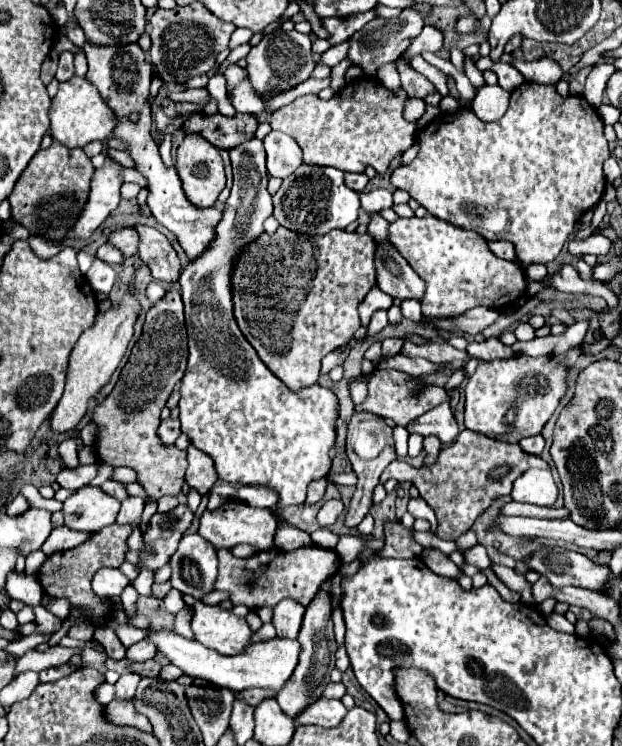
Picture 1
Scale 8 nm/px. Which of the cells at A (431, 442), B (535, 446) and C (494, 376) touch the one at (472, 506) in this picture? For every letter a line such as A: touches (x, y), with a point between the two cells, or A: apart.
A: touches (435, 458)
B: touches (527, 453)
C: touches (491, 437)

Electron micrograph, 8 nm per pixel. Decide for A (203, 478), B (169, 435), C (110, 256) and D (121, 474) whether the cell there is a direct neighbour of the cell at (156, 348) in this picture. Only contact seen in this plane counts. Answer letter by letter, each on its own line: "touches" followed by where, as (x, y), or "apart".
A: touches (186, 464)
B: touches (160, 437)
C: apart
D: touches (131, 469)

